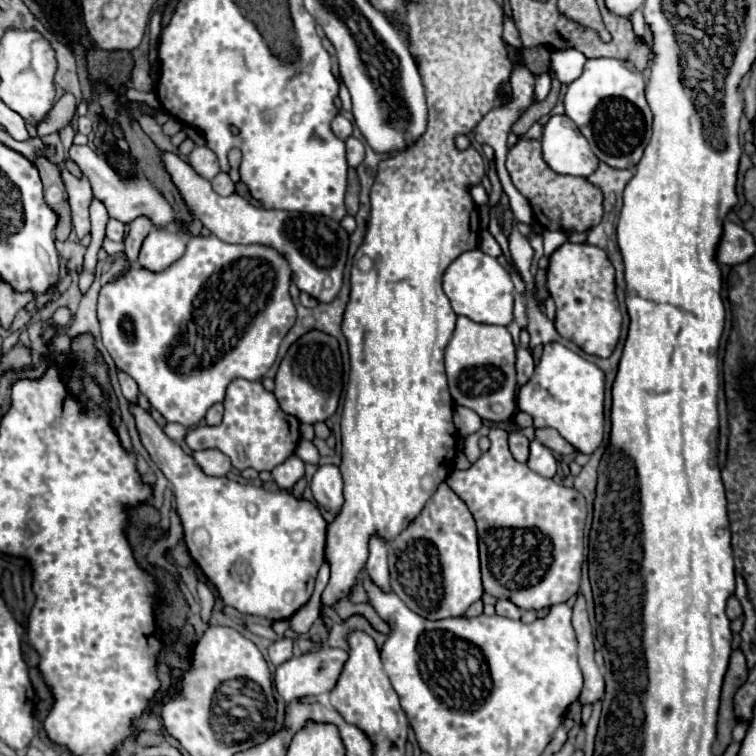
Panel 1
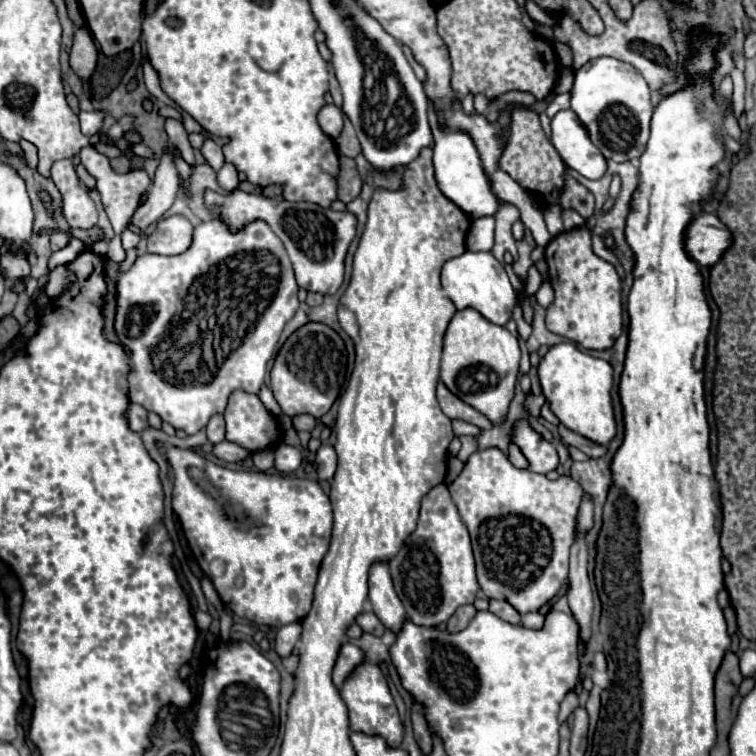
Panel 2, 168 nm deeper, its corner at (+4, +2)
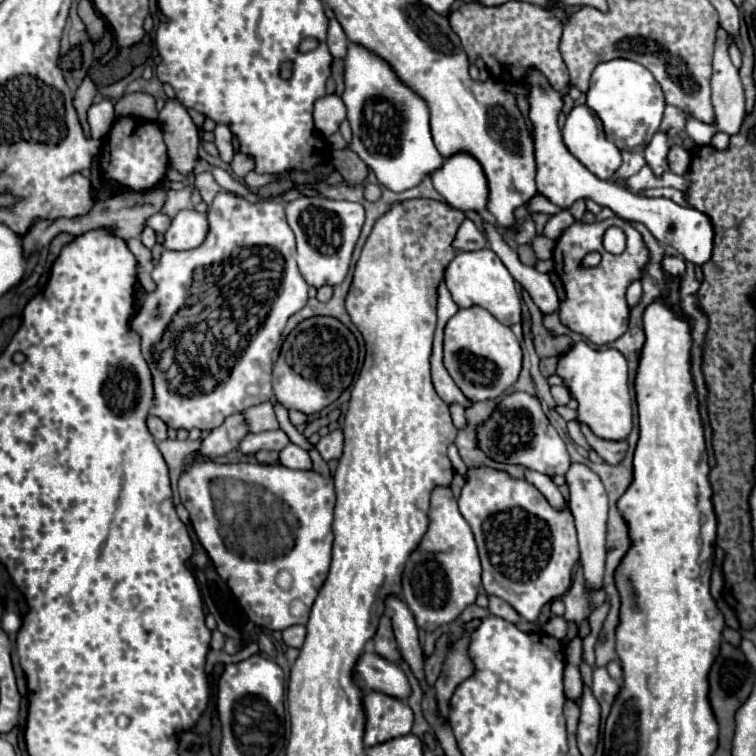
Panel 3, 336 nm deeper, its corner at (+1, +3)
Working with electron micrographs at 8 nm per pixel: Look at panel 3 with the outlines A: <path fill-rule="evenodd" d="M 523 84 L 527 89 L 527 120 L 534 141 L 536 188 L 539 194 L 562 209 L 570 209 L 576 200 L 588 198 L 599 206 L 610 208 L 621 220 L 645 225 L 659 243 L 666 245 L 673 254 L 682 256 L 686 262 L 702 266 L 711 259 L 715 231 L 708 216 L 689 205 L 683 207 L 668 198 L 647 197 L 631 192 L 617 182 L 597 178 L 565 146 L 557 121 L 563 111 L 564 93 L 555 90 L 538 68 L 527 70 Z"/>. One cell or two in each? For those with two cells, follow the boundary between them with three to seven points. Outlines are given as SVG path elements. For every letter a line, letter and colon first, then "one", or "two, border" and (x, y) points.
A: one

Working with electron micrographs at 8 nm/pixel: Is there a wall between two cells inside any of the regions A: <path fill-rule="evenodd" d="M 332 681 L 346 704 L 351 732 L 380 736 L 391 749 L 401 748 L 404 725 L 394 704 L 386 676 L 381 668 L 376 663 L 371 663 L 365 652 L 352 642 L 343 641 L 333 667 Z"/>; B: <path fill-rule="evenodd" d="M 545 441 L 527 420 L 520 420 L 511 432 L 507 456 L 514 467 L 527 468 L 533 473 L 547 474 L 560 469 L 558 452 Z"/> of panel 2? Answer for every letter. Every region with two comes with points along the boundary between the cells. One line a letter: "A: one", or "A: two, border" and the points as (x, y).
A: two, border (365, 657), (345, 678), (339, 689)
B: two, border (511, 442), (521, 450), (527, 460), (527, 467)

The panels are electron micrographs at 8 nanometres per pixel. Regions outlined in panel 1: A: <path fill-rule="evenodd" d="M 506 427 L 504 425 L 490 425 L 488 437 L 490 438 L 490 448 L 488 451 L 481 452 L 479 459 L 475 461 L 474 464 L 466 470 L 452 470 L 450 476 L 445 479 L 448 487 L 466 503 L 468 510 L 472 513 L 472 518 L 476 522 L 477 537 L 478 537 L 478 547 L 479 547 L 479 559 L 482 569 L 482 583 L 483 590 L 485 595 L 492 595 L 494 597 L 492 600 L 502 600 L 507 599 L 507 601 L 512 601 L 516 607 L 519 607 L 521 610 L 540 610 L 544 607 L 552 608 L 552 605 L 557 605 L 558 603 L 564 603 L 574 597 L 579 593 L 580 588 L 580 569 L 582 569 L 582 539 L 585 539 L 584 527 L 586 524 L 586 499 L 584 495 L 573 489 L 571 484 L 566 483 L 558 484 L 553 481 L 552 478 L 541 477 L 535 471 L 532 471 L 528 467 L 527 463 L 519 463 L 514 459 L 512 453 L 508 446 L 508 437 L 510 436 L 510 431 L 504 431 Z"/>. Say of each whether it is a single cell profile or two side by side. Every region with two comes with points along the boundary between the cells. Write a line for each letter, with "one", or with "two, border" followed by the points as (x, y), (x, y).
A: one

